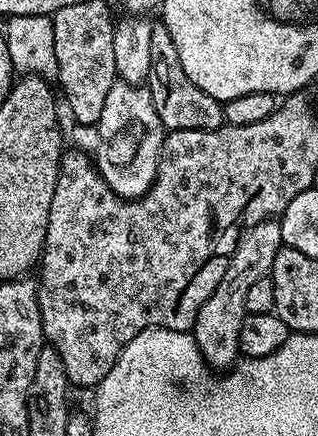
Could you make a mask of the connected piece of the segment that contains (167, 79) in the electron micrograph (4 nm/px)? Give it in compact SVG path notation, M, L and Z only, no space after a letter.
M161 21L151 23L150 60L151 72L148 73L146 86L153 97L153 105L157 109L157 117L161 117L167 131L184 131L197 129L198 131L212 131L224 126L223 103L209 97L205 89L197 89L185 69L181 69L181 57L177 57L177 45L173 45L173 37L169 37L169 29Z

